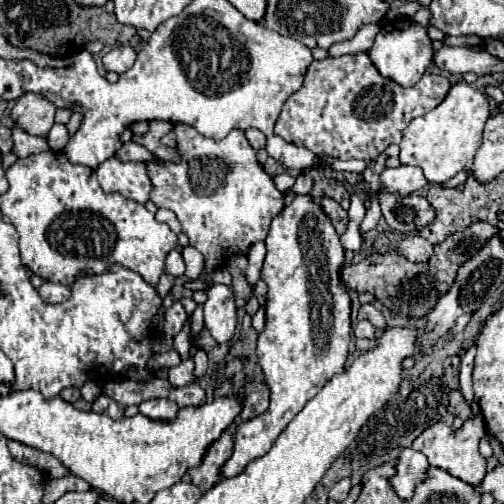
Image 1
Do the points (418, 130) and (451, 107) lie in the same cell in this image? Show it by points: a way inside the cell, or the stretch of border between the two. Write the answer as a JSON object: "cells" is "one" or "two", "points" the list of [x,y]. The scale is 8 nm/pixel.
{"cells":"one","points":[[439,126]]}

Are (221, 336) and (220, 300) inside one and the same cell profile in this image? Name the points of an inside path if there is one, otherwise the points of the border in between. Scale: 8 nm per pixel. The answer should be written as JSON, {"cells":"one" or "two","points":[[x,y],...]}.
{"cells":"one","points":[[216,318]]}

